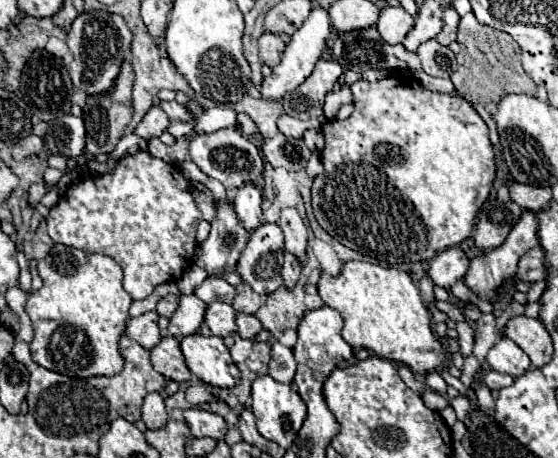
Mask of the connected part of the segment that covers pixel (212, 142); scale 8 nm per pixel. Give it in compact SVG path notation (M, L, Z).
M234 127L228 129L220 129L214 133L204 133L200 137L196 137L190 143L190 159L208 175L218 179L226 189L234 189L234 187L242 187L246 181L258 183L262 177L262 157L258 147L248 141L246 137L242 137Z

